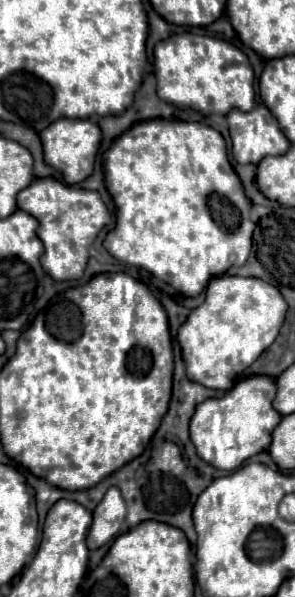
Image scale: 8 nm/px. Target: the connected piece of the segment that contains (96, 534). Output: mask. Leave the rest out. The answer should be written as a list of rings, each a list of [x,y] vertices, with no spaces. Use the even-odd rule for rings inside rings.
[[[111,487],[105,493],[103,501],[93,511],[93,523],[87,535],[89,549],[99,549],[109,539],[117,537],[125,521],[125,515],[127,515],[125,499],[121,497],[121,491],[117,487]]]

